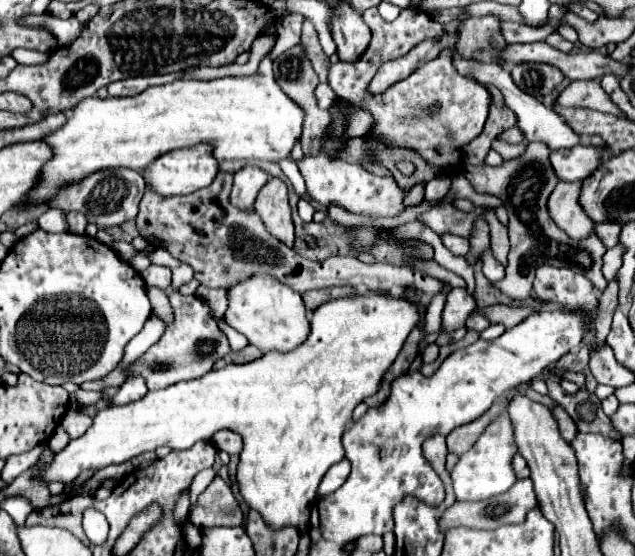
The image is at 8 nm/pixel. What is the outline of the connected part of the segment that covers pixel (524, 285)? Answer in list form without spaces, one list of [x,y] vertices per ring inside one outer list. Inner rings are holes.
[[[530,142],[526,146],[524,156],[514,158],[504,162],[502,166],[479,166],[467,165],[464,168],[466,180],[472,184],[472,188],[480,194],[491,194],[502,198],[502,204],[508,208],[510,214],[510,254],[508,254],[508,266],[506,266],[506,276],[496,282],[494,286],[500,288],[506,296],[514,300],[526,300],[532,292],[532,280],[534,272],[542,264],[552,264],[552,266],[564,266],[570,270],[576,270],[578,274],[584,274],[598,290],[604,290],[608,286],[606,278],[602,276],[602,256],[606,252],[606,246],[600,244],[600,238],[596,238],[596,232],[592,236],[576,242],[560,230],[550,214],[548,214],[548,196],[558,184],[556,172],[552,170],[552,164],[548,162],[552,150],[544,146],[544,142]],[[496,186],[504,186],[504,190],[494,190]]]

